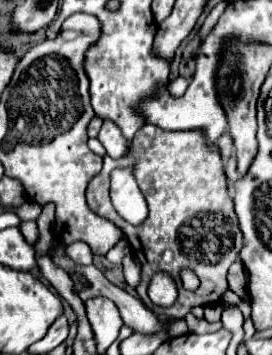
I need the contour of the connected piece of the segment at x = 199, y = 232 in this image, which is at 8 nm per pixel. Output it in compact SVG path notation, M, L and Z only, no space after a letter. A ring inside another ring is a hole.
M145 124L135 134L131 142L131 152L125 158L119 160L113 160L109 156L103 158L103 170L97 174L97 178L91 180L87 192L87 204L93 212L111 220L119 228L125 228L131 250L141 264L141 284L135 290L145 302L145 306L151 308L155 314L183 318L193 306L207 306L221 300L221 296L229 288L227 270L237 260L243 248L243 234L233 208L233 198L227 192L223 158L217 146L207 144L205 132L201 130L167 132L157 126ZM113 168L133 168L133 176L149 208L147 218L139 226L125 222L111 204L109 182ZM167 248L175 252L175 260L171 264L165 264L161 258L161 254ZM183 266L193 268L195 274L201 278L199 290L191 292L181 286L179 270ZM159 270L167 272L177 282L179 288L177 302L169 308L153 304L147 296L147 286L153 274Z

